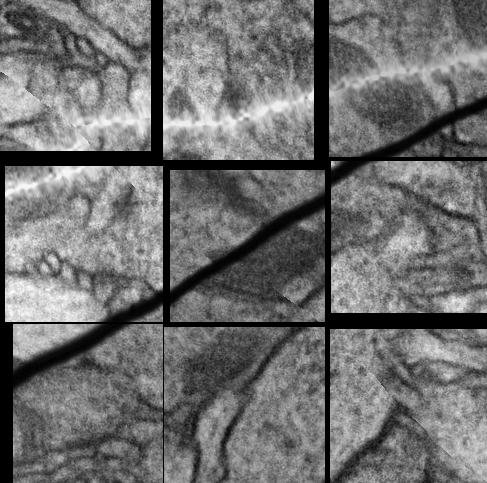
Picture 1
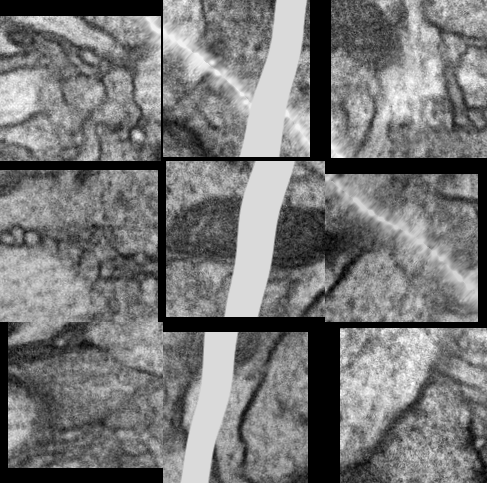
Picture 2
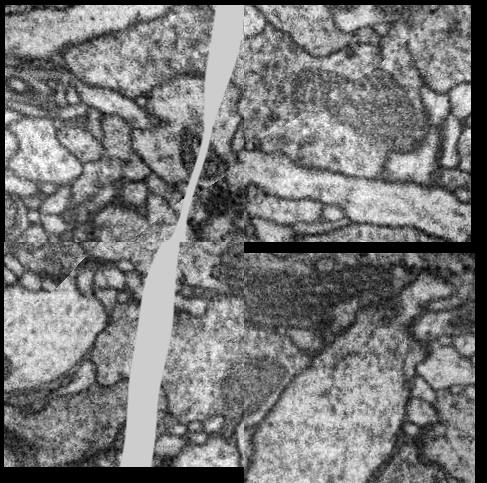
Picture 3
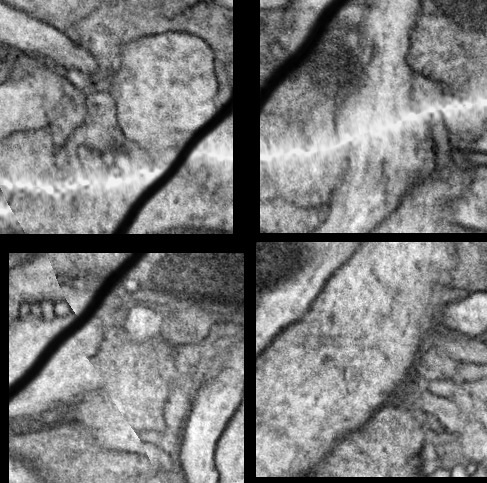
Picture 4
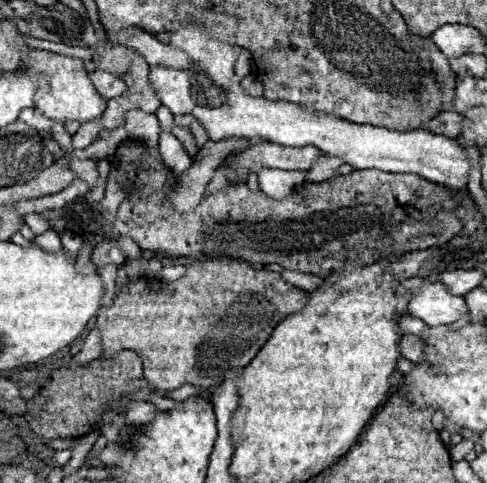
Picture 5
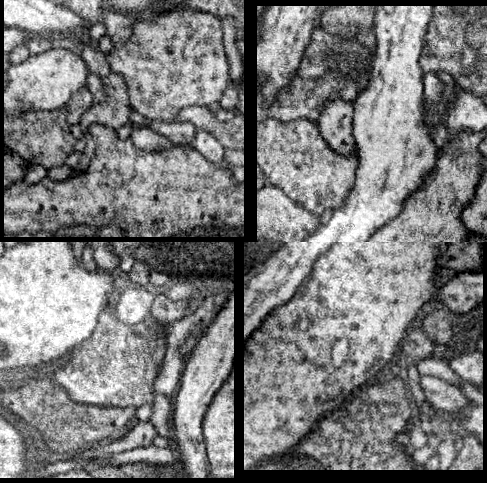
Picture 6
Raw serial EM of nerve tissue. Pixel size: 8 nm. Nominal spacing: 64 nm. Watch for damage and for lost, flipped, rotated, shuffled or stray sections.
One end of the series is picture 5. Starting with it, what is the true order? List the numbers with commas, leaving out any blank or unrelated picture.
5, 3, 1, 2, 4, 6

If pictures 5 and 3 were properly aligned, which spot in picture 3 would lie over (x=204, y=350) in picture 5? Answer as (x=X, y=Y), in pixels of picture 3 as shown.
(x=229, y=384)

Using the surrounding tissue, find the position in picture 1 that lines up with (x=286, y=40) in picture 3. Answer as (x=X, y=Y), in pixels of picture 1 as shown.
(x=288, y=7)

